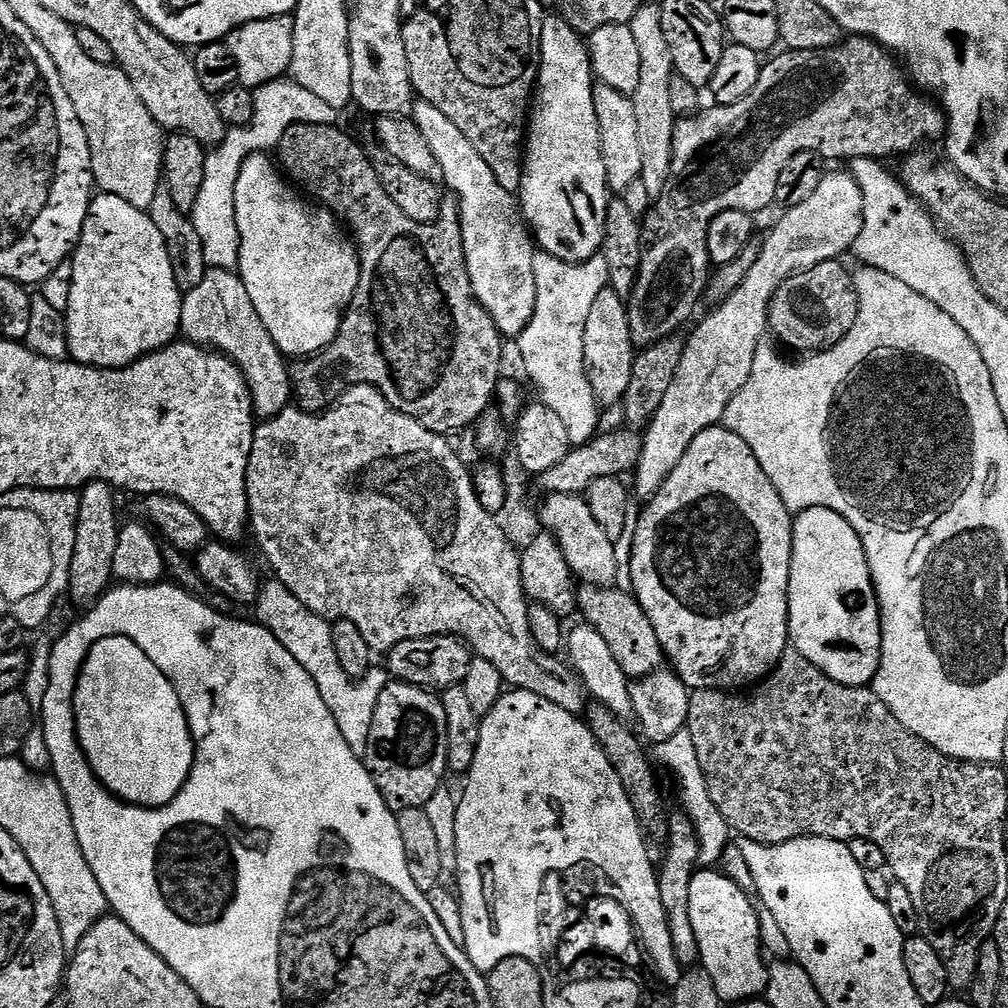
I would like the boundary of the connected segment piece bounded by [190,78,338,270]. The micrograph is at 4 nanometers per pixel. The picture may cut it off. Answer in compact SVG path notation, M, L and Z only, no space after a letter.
M291 78L271 80L268 84L263 84L261 88L255 89L254 110L256 113L252 123L241 128L229 127L224 141L208 152L206 178L202 178L202 191L198 194L198 202L194 204L194 210L190 213L194 222L194 230L198 230L198 238L202 238L202 254L206 254L209 268L236 270L240 267L240 235L238 234L238 218L234 210L234 186L238 186L238 174L242 170L244 162L251 156L268 154L279 149L282 134L286 134L286 130L290 130L290 126L295 124L336 124L338 120L337 110Z

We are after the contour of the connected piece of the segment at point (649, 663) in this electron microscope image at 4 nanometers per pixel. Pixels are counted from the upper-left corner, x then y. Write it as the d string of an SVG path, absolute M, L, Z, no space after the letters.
M584 584L578 592L578 612L581 617L584 615L583 623L606 640L626 677L639 678L661 671L666 657L658 642L658 634L654 634L654 626L650 626L650 620L635 595L616 590L612 586L597 588L594 584Z

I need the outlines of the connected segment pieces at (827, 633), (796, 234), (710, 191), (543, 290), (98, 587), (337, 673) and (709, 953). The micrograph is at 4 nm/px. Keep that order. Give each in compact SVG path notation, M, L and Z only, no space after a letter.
M805 507L803 512L795 513L792 521L792 569L790 570L790 582L788 583L788 634L790 644L795 651L802 653L818 670L822 670L834 682L851 688L863 688L871 685L876 677L876 671L880 665L880 651L882 650L882 630L880 629L880 604L876 600L876 587L872 584L870 566L866 562L866 554L854 526L842 518L834 510L825 508Z
M829 171L823 178L822 182L818 182L818 190L814 190L814 194L810 194L810 198L806 198L806 202L802 202L802 206L794 206L787 209L783 213L784 217L777 222L772 228L772 233L769 234L765 240L760 244L760 253L754 262L754 266L750 266L750 274L746 274L746 278L742 278L742 286L738 286L738 290L734 290L734 294L730 294L730 298L726 298L718 305L711 309L712 313L697 326L692 332L692 337L689 335L684 341L684 353L680 356L678 362L678 370L674 374L674 382L670 382L670 390L666 390L666 398L662 398L662 406L658 406L658 410L654 414L654 418L649 420L642 432L642 439L644 445L642 446L642 454L638 458L636 467L634 469L634 477L636 476L636 488L634 484L634 492L641 496L644 502L651 500L652 495L656 493L662 486L662 482L666 482L666 478L670 474L670 470L674 470L674 466L678 466L678 462L682 462L682 454L686 454L686 450L690 450L690 442L694 442L694 438L698 438L698 434L702 434L702 430L707 428L715 428L723 421L726 412L726 406L730 406L730 402L735 396L740 393L742 386L746 386L746 382L750 378L750 370L754 366L754 354L758 350L760 341L765 339L766 333L769 331L768 326L768 304L774 298L774 294L778 290L778 286L782 286L782 282L786 282L792 276L797 276L799 272L810 270L814 266L818 266L827 260L840 260L843 257L843 252L853 247L858 238L858 234L862 228L864 221L864 199L862 192L858 186L855 178L847 171L832 172Z
M852 36L839 44L835 44L833 48L814 49L812 52L784 50L781 53L781 56L773 55L771 57L773 60L769 64L767 61L761 67L758 86L754 86L754 90L750 90L750 94L746 94L746 98L742 98L733 104L716 104L708 109L705 107L693 115L677 119L674 134L672 135L672 161L670 162L668 180L664 183L664 189L660 191L660 195L655 197L652 207L648 209L647 216L643 217L642 236L647 244L640 254L640 268L638 269L636 285L632 295L627 297L626 300L633 345L648 348L652 344L662 342L667 336L675 336L681 331L680 327L691 318L696 303L702 300L708 287L710 264L708 251L706 250L706 234L710 222L726 210L742 210L749 214L757 214L756 212L762 211L763 208L773 207L776 191L778 190L778 178L782 174L786 162L790 162L790 158L794 158L794 154L812 152L825 162L831 162L831 160L851 162L863 156L871 160L884 162L887 161L887 156L903 157L905 154L927 145L924 144L927 140L936 140L940 135L941 137L945 135L946 117L943 111L927 95L921 94L908 82L905 82L905 84L888 84L888 71L891 70L891 62L893 63L893 61L890 59L889 53L881 48L876 41L863 36Z
M543 250L534 251L534 282L536 283L536 305L534 318L526 326L526 330L518 338L520 344L520 360L525 372L532 380L540 396L539 401L548 406L566 425L567 440L571 447L586 445L595 439L600 422L600 405L594 398L594 392L588 381L585 370L585 330L587 316L598 294L608 287L608 271L606 258L597 254L581 264L567 264Z
M95 480L79 489L78 495L80 505L76 524L76 545L74 558L70 562L68 586L74 603L91 606L113 587L114 554L118 551L118 534L122 527L122 519L120 520L120 512L116 509L118 492L112 485Z
M269 579L261 587L260 596L256 599L254 611L255 619L259 624L270 630L294 658L298 658L302 670L314 678L314 686L318 686L318 694L326 706L330 706L330 714L334 714L334 722L338 722L338 730L342 730L342 738L350 745L354 754L363 758L366 754L366 746L370 742L370 722L374 722L374 706L378 706L378 694L390 683L387 671L373 670L367 672L360 680L352 680L342 670L338 663L338 654L334 654L334 638L332 637L332 624L323 620L318 614L314 614L286 586L281 580Z
M698 870L690 882L690 923L694 926L694 938L698 938L699 963L702 971L714 982L714 990L718 990L721 1001L728 1003L729 1000L736 1005L763 997L764 987L768 985L769 965L764 964L764 956L760 953L760 914L751 899L749 893L742 891L720 870Z

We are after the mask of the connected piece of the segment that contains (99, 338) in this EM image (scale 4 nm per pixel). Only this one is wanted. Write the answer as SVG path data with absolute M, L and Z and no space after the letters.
M100 192L93 195L92 205L88 211L80 245L72 253L70 263L72 265L72 286L66 319L68 321L69 355L76 363L89 364L95 368L125 368L133 364L135 360L141 360L143 356L162 350L167 344L173 343L181 335L180 323L182 322L184 297L178 282L174 280L174 266L170 266L170 250L166 250L166 242L162 238L162 230L158 230L158 226L154 226L151 215L145 209L138 206L130 206L130 202L125 202L122 198L118 198L109 192Z

